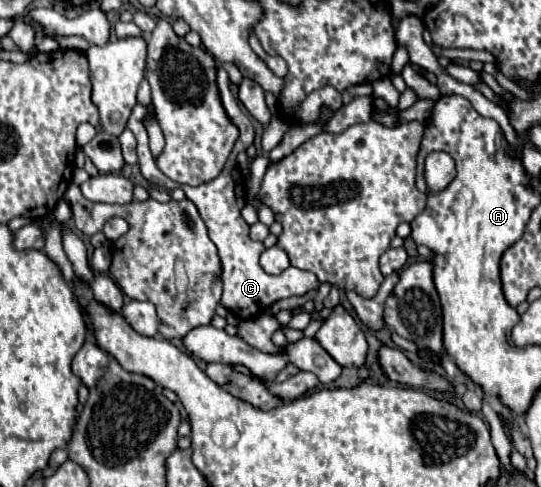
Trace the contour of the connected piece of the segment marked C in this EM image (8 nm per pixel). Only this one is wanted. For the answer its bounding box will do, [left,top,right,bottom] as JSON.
[182,66,318,320]

